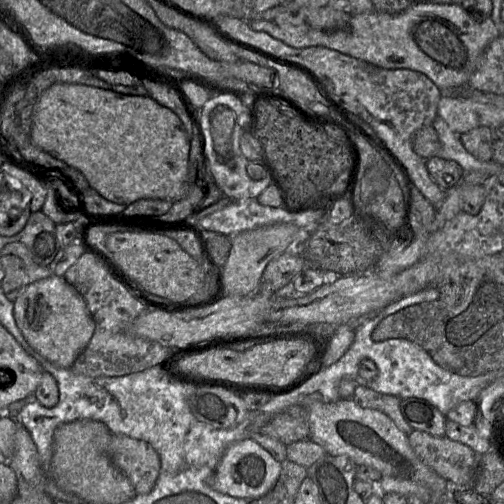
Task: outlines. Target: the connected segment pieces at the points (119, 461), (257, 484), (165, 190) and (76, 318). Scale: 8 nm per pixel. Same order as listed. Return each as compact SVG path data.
M112 434L110 456L137 494L151 492L159 476L161 462L158 453L148 442Z
M248 438L235 442L226 449L207 483L218 492L251 501L268 493L277 482L280 472L281 463L259 443Z
M56 83L42 92L33 106L30 140L37 148L79 170L85 176L90 186L102 197L111 202L129 205L140 199L163 199L174 201L182 199L188 193L189 135L180 118L172 110L158 104L148 95L125 95L86 85Z
M49 277L27 285L14 301L14 318L28 344L53 365L70 368L87 347L95 322L82 295L64 277Z

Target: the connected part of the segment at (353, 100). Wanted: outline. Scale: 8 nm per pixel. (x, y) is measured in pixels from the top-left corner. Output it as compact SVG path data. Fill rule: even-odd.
M218 16L214 19L222 30L245 44L270 57L306 68L338 105L350 111L370 128L376 138L390 148L407 168L413 185L435 209L440 206L445 191L433 181L427 171L426 161L413 149L416 132L423 127L432 126L442 97L440 89L428 77L408 69L383 69L322 46L291 47L265 32L252 30L245 19L230 16Z

